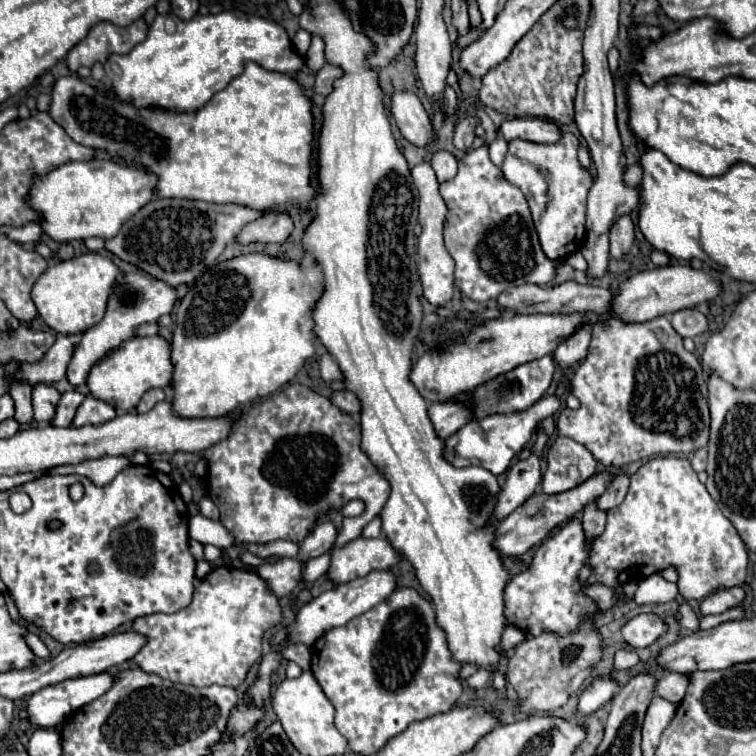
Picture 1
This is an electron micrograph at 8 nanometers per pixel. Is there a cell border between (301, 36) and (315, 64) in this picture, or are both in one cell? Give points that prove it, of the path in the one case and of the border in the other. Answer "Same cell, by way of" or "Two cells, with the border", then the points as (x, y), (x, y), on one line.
Two cells, with the border (305, 57), (307, 51), (310, 49), (310, 44), (312, 43), (313, 35)

